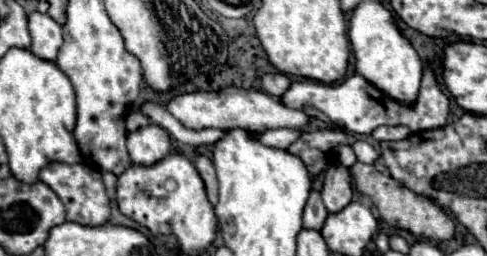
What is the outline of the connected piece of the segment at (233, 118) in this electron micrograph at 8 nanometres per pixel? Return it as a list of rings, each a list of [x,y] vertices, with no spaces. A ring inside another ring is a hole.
[[[225,88],[221,92],[193,92],[183,94],[171,100],[167,110],[187,128],[203,130],[203,128],[243,128],[243,130],[271,130],[271,128],[293,128],[293,130],[307,130],[311,118],[301,112],[283,106],[277,98],[269,98],[265,92],[241,90],[241,88]]]

